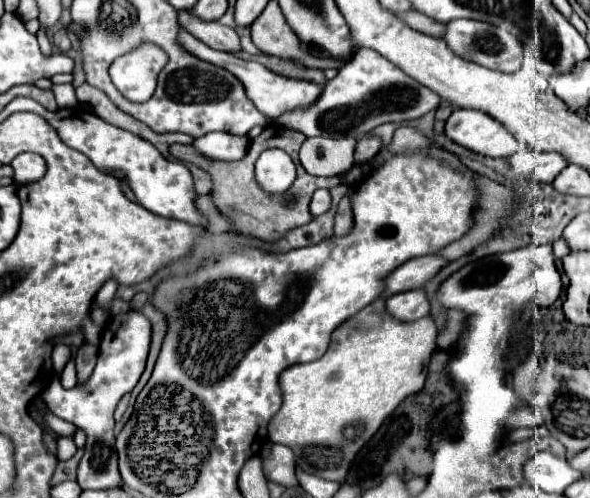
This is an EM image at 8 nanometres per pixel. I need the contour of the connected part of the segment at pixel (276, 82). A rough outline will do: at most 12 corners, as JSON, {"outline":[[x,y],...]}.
{"outline":[[179,27],[181,47],[241,79],[267,117],[307,107],[323,91],[255,61],[209,49]]}

